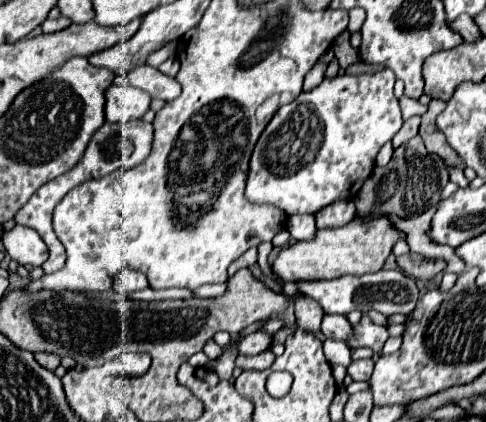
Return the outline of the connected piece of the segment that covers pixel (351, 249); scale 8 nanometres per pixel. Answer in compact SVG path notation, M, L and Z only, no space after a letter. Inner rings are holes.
M356 216L352 222L348 222L342 228L318 230L314 240L300 240L284 248L274 260L272 268L286 282L332 280L336 276L346 276L346 274L360 276L380 270L398 240L406 240L406 236L386 216L368 222Z

